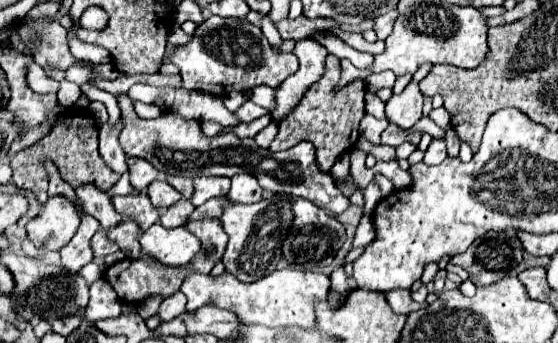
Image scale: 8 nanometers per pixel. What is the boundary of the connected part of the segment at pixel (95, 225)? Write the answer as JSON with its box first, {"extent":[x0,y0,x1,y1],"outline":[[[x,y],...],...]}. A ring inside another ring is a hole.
{"extent":[60,213,100,269],"outline":[[[84,213],[84,221],[80,223],[76,235],[68,243],[68,247],[60,251],[60,261],[66,269],[82,269],[86,263],[92,261],[94,255],[90,249],[90,239],[96,231],[100,231],[100,223],[92,215]]]}

